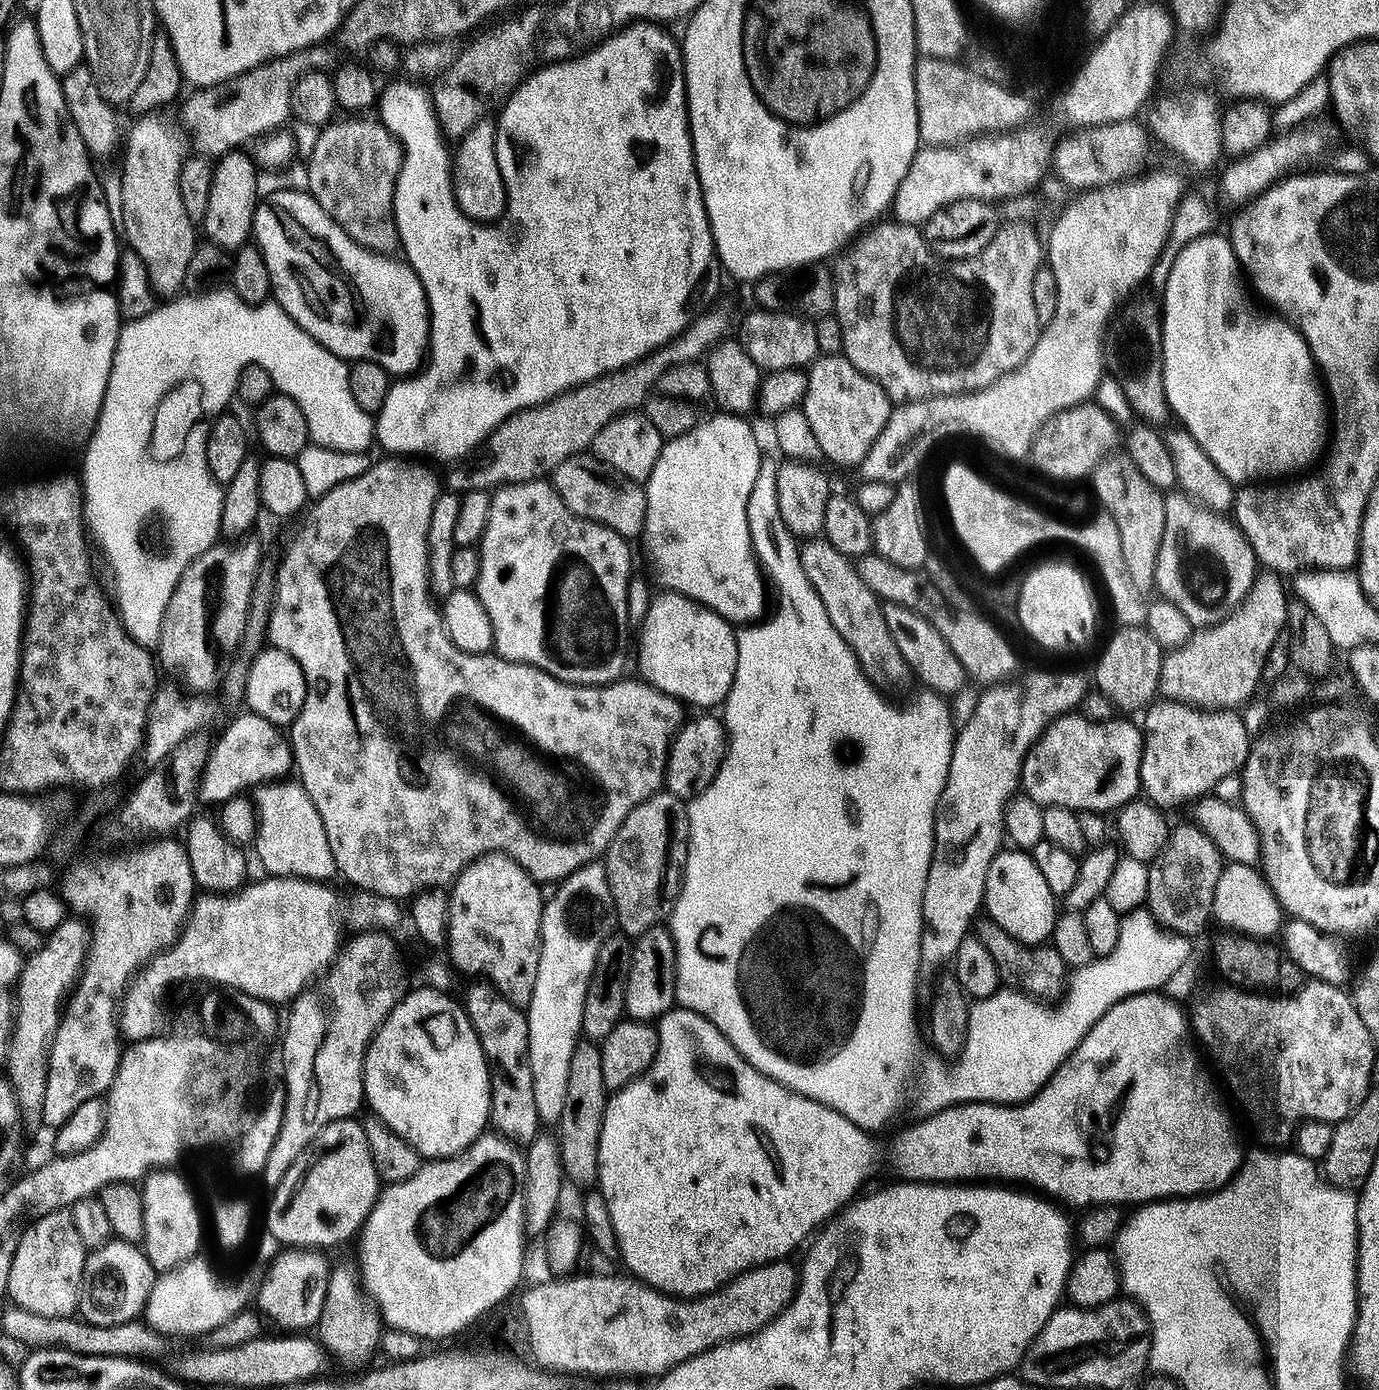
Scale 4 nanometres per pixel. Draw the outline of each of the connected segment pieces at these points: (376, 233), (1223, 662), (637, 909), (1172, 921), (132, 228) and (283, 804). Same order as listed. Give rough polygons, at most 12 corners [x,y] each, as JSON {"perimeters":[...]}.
{"perimeters":[[[337,119],[308,192],[359,244],[400,243],[404,150],[379,119]],[[1275,571],[1182,647],[1165,697],[1209,710],[1256,696],[1290,624]],[[661,790],[603,857],[629,938],[663,925],[688,857],[688,809]],[[1195,823],[1148,869],[1146,907],[1192,938],[1213,915],[1222,857]],[[144,116],[124,152],[127,247],[175,297],[198,243],[180,193],[186,140]],[[303,787],[255,789],[265,873],[331,881],[326,826]]]}

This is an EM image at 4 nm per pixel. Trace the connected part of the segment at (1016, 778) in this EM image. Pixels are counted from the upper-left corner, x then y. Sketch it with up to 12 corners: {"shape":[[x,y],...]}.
{"shape":[[1072,672],[985,687],[952,741],[922,900],[935,977],[981,911],[1028,752]]}

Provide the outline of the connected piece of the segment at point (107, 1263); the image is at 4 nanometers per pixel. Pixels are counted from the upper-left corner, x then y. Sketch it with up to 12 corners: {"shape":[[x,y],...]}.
{"shape":[[113,1238],[84,1264],[90,1324],[147,1309],[154,1273],[137,1245]]}

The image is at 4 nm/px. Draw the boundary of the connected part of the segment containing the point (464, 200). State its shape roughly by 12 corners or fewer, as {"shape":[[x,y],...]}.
{"shape":[[488,118],[459,137],[450,191],[469,220],[504,215],[496,125]]}

